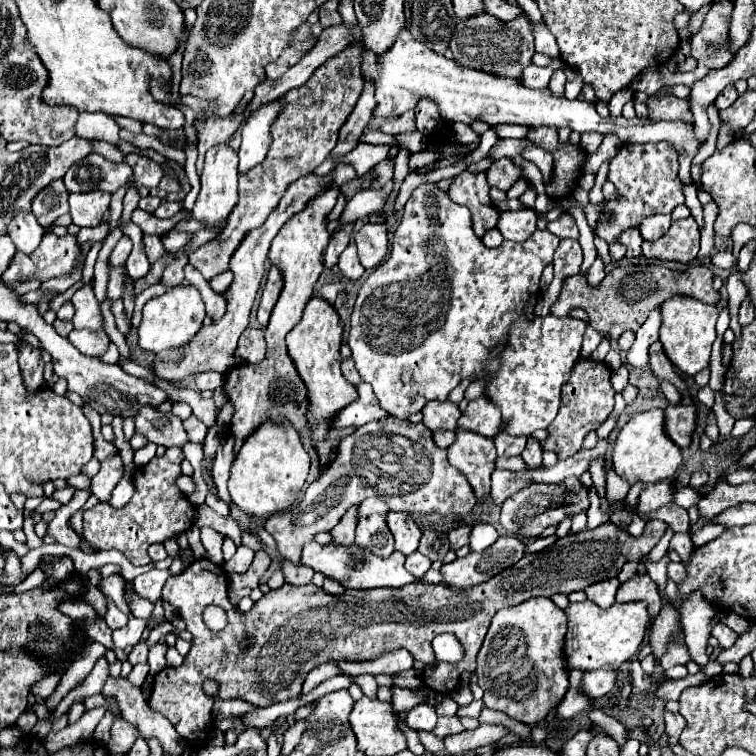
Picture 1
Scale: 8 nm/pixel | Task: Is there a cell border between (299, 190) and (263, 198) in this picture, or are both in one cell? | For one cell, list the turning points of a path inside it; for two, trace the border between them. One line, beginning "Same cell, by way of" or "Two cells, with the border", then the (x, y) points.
Two cells, with the border (261, 226), (266, 222), (268, 215), (278, 206), (287, 186), (291, 182), (297, 181), (300, 177), (313, 173)

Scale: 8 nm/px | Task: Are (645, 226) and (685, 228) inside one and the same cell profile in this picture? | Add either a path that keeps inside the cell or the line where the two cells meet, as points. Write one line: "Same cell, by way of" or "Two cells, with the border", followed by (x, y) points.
Two cells, with the border (643, 240), (657, 241), (658, 239), (661, 239), (667, 233), (667, 230), (670, 228), (670, 225), (672, 224), (673, 220)

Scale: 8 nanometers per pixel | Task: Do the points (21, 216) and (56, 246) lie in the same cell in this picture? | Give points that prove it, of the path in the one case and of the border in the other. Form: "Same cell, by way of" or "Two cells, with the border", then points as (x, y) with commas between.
Two cells, with the border (16, 250), (27, 254), (33, 253), (36, 250), (36, 247), (38, 247), (38, 245), (41, 243), (45, 230)

